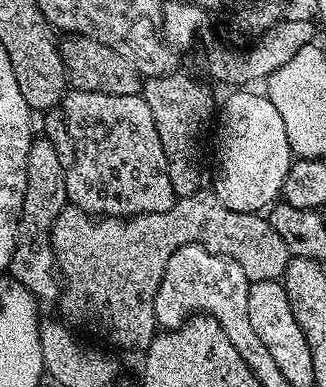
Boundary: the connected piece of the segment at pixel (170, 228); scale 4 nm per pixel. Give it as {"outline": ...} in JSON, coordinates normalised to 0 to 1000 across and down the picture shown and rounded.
{"outline":[[[620,491],[613,496],[601,496],[598,501],[586,501],[583,506],[561,506],[534,514],[525,543],[500,543],[497,548],[451,548],[429,558],[387,558],[380,563],[368,558],[310,558],[307,563],[301,563],[294,556],[258,548],[255,543],[242,543],[218,525],[202,525],[199,537],[193,543],[181,543],[181,563],[169,563],[163,592],[156,592],[156,615],[150,618],[150,623],[156,625],[156,636],[163,638],[163,661],[175,672],[181,721],[193,736],[187,747],[187,762],[181,767],[181,788],[187,786],[187,809],[181,809],[184,824],[196,829],[196,835],[206,837],[212,848],[233,853],[239,860],[258,863],[255,858],[264,858],[264,863],[273,868],[301,868],[304,876],[325,879],[325,884],[334,886],[347,899],[423,899],[423,904],[442,904],[454,899],[457,886],[469,881],[469,871],[479,868],[488,855],[482,842],[482,824],[475,822],[475,780],[469,778],[469,773],[475,770],[475,760],[488,749],[488,729],[500,718],[500,698],[512,698],[512,677],[525,667],[525,656],[537,656],[537,646],[549,646],[552,641],[558,641],[561,636],[574,636],[577,630],[607,630],[610,636],[623,636],[623,646],[635,646],[647,656],[660,656],[663,661],[687,661],[693,672],[706,672],[709,677],[733,677],[733,687],[745,687],[745,708],[758,708],[758,718],[767,724],[767,729],[779,724],[862,724],[865,716],[871,716],[874,700],[880,698],[880,677],[887,674],[887,669],[893,669],[893,654],[887,638],[880,636],[880,625],[868,625],[868,615],[856,615],[856,605],[844,605],[844,594],[825,581],[825,571],[810,556],[782,548],[715,548],[672,517],[653,491]]]}

